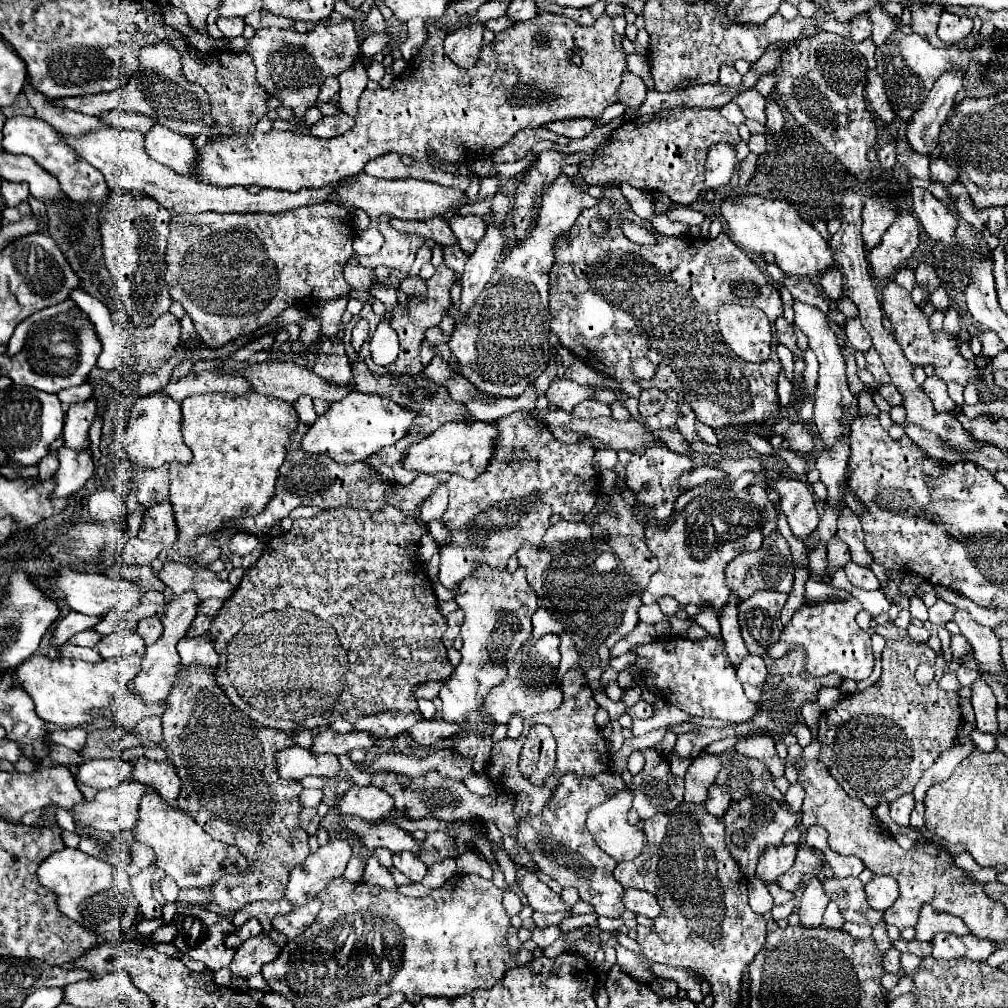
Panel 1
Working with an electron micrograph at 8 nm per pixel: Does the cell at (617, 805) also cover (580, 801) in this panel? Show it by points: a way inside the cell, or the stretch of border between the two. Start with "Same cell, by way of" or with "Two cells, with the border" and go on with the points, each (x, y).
Two cells, with the border (596, 843), (587, 827), (589, 809), (604, 803), (613, 795), (628, 789)

